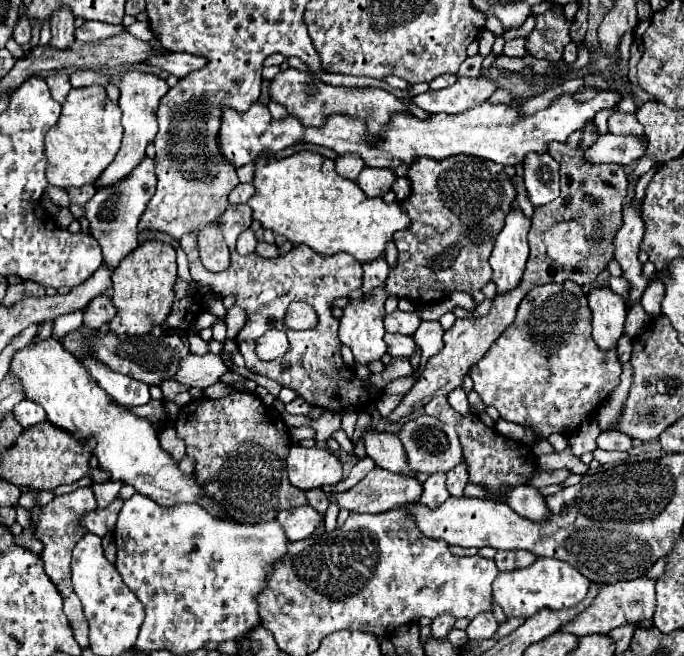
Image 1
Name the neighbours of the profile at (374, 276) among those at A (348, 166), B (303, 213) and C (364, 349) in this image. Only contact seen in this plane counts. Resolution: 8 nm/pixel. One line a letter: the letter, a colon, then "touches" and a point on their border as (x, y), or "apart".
A: apart
B: touches (373, 260)
C: touches (374, 289)

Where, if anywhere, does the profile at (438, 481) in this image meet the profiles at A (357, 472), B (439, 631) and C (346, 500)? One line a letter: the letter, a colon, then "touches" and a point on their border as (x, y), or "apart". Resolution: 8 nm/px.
A: apart
B: apart
C: touches (421, 494)

